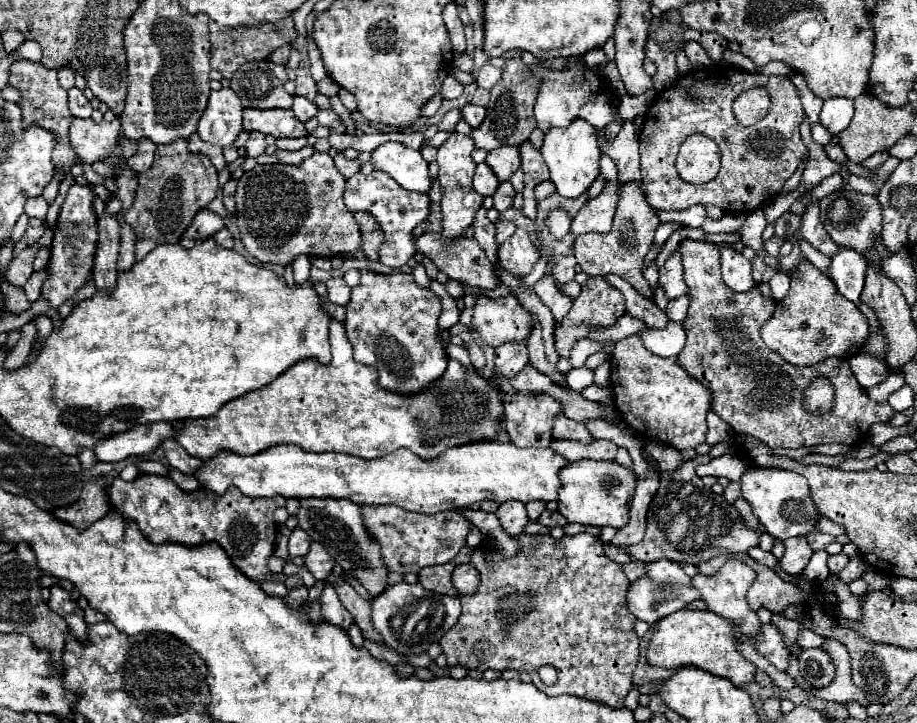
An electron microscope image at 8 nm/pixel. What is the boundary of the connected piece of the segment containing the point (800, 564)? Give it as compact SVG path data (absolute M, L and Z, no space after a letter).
M790 537L784 541L786 545L786 553L780 559L780 567L784 573L790 575L800 575L800 571L808 565L810 557L812 557L812 549L806 541L806 537Z

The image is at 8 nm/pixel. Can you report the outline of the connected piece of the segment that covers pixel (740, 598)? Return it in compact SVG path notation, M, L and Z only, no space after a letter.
M728 559L728 561L722 565L722 569L716 571L714 575L694 575L694 577L692 577L692 585L694 585L694 589L700 593L700 599L708 605L710 611L714 611L716 615L726 617L726 619L730 619L734 625L738 625L738 631L740 631L740 635L744 637L744 641L742 641L742 645L740 645L742 655L744 655L748 661L752 661L760 671L768 673L768 675L772 677L772 681L774 681L776 687L788 691L788 689L792 689L792 687L798 687L798 683L796 683L786 671L774 669L774 665L770 665L770 661L766 661L766 659L758 653L758 649L756 649L756 641L758 641L758 637L760 637L760 627L762 627L762 623L758 621L756 613L750 609L750 605L748 605L748 601L746 601L746 593L748 593L750 585L752 585L754 577L756 577L756 573L754 573L746 563L736 561L736 559Z

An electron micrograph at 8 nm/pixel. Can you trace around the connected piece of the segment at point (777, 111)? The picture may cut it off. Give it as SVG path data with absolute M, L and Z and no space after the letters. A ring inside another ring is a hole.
M730 65L696 69L682 75L670 89L662 91L648 111L650 113L644 115L644 129L640 131L642 191L646 201L660 211L682 211L692 205L716 205L724 213L746 215L778 195L786 179L796 171L800 159L808 155L798 131L804 119L804 109L796 87L784 75L752 75ZM754 87L764 87L770 93L770 113L766 113L758 125L744 127L734 121L732 103L738 93ZM694 133L712 137L720 143L722 151L720 173L704 185L682 181L674 169L678 147Z

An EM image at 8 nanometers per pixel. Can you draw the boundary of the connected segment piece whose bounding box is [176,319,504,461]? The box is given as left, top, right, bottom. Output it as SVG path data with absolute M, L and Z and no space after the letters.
M336 319L330 321L330 347L332 361L328 365L318 365L314 359L298 361L270 385L228 401L216 415L184 419L176 441L192 457L204 461L220 449L252 455L280 443L294 443L304 451L336 451L362 459L384 457L406 447L422 459L434 459L448 447L492 439L496 421L504 419L498 389L476 371L466 373L454 359L450 359L438 383L414 397L402 397L378 387L378 371L374 367L354 361L346 329Z

